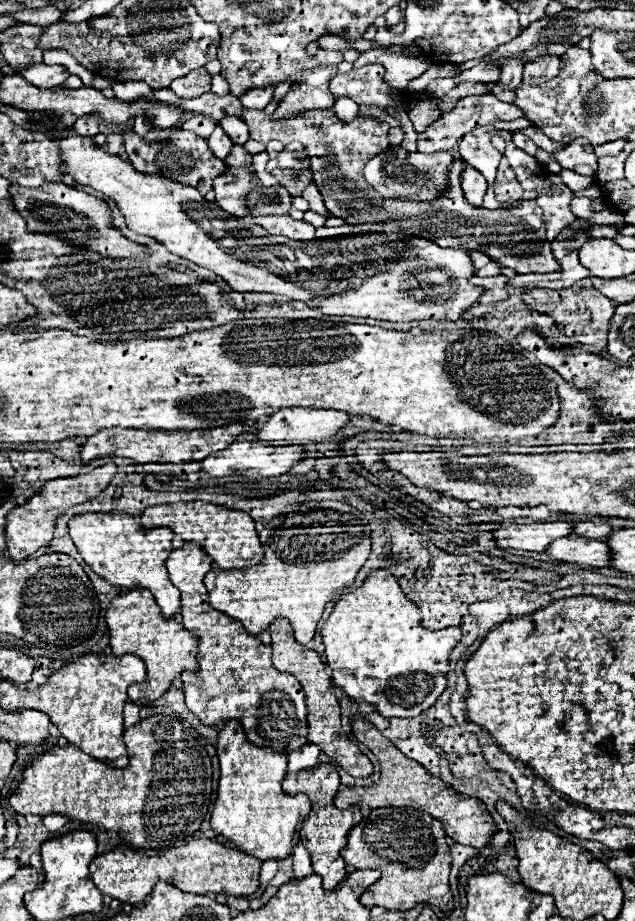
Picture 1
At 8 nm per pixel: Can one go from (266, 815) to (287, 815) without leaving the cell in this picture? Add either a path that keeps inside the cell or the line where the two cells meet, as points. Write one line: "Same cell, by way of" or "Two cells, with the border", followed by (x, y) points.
Same cell, by way of (276, 821)

